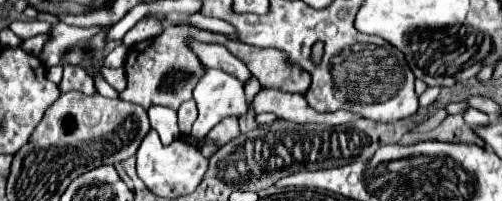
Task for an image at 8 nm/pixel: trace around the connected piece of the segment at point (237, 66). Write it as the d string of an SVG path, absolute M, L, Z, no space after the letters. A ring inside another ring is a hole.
M190 41L190 45L200 55L202 63L206 67L222 69L224 73L238 77L242 83L248 83L248 79L250 79L248 67L240 59L236 59L226 47L222 47L222 45L202 45L202 43L196 43L196 41Z

